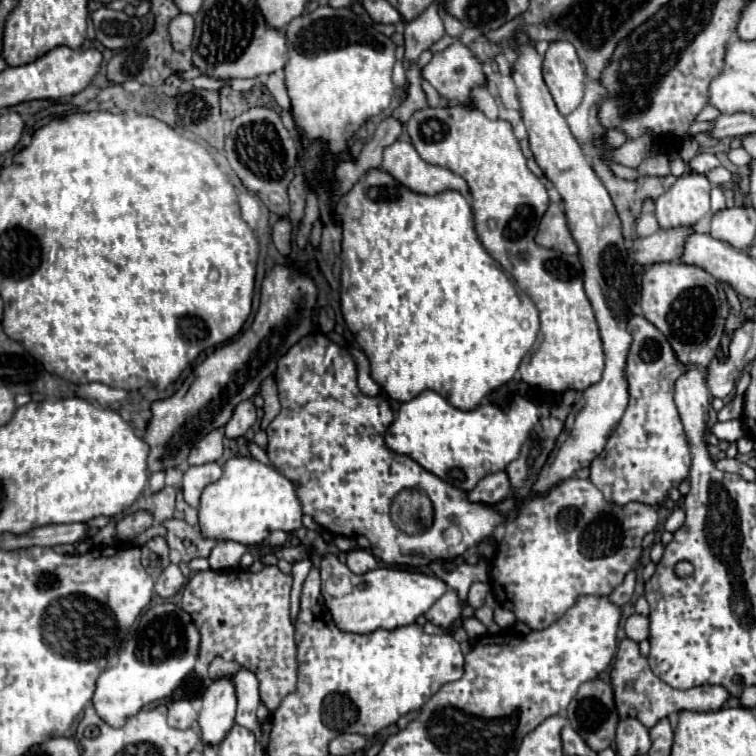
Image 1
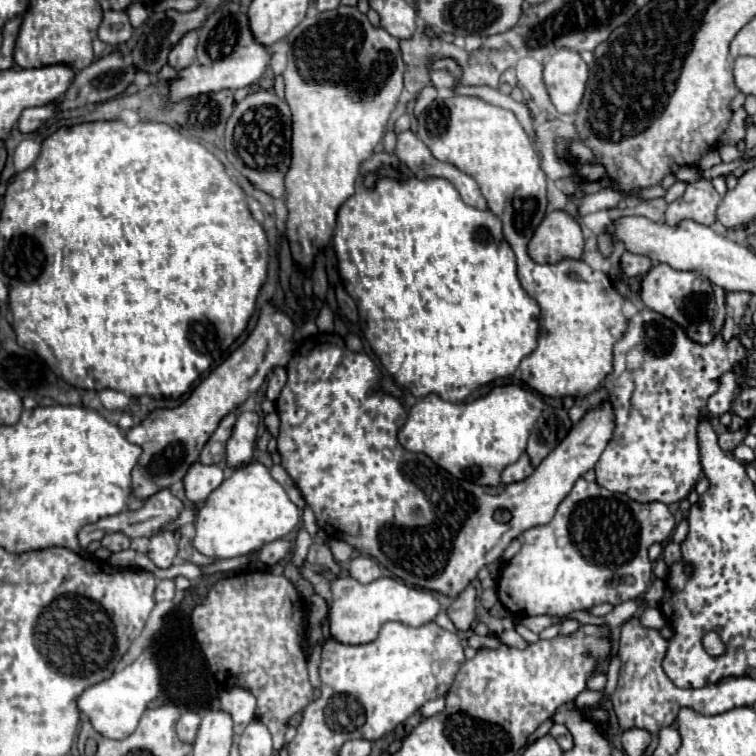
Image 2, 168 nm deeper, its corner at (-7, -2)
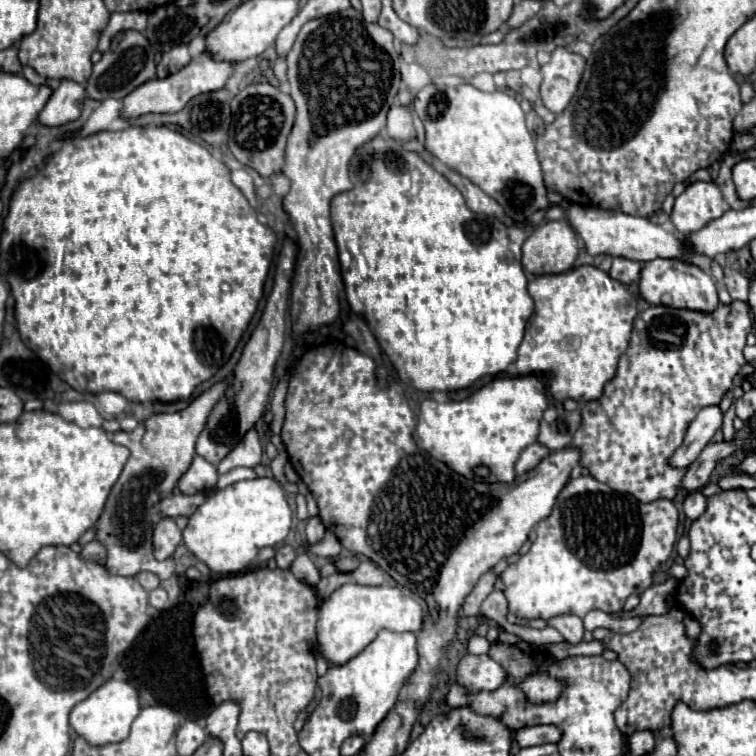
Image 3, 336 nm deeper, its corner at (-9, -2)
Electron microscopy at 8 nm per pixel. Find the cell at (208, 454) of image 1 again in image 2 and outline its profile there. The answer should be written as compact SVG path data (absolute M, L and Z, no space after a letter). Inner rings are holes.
M230 413L220 421L218 429L212 433L212 437L208 439L208 443L204 445L204 449L200 453L200 463L218 465L222 461L222 457L226 453L226 441L228 441L228 437L232 433L234 421L236 421L236 413Z

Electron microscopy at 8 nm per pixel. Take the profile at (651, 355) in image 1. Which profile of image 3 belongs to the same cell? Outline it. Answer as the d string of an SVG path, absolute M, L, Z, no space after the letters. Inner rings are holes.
M732 301L728 305L720 303L712 313L672 309L666 305L650 305L642 311L636 321L632 345L620 357L616 377L606 385L600 399L588 401L582 407L582 425L572 441L580 451L580 465L584 465L594 479L606 483L614 491L630 493L642 503L674 499L686 469L670 467L668 459L682 445L686 429L698 411L718 405L724 393L732 387L734 375L746 363L742 349L750 331L750 305L744 301Z

